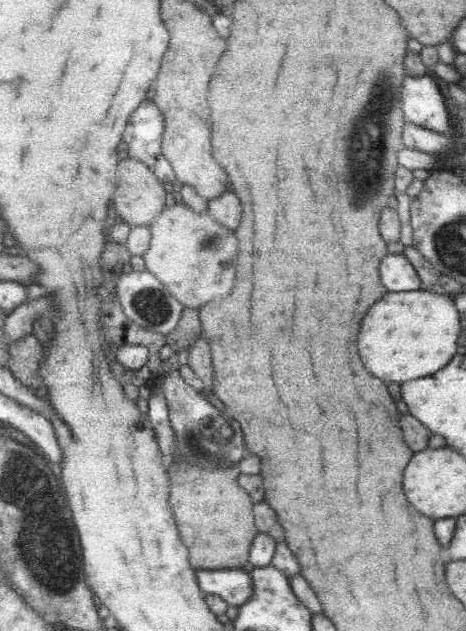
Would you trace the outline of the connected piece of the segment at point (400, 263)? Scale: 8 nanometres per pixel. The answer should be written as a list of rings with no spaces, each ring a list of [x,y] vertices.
[[[404,254],[386,255],[380,261],[380,281],[388,291],[412,291],[418,290],[420,280],[412,264],[404,257]]]

